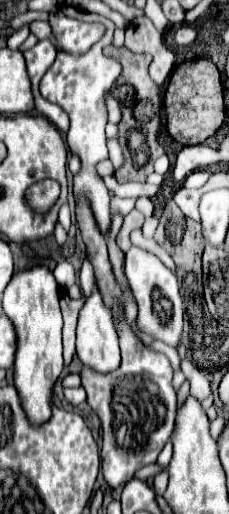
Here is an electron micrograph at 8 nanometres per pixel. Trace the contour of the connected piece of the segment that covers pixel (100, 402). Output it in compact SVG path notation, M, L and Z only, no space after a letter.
M113 303L113 323L121 345L121 365L111 375L101 375L91 367L81 369L81 385L87 391L87 405L101 421L101 469L111 487L127 483L133 473L149 463L169 441L177 411L177 391L173 389L173 367L169 359L145 345L129 327L125 307Z

